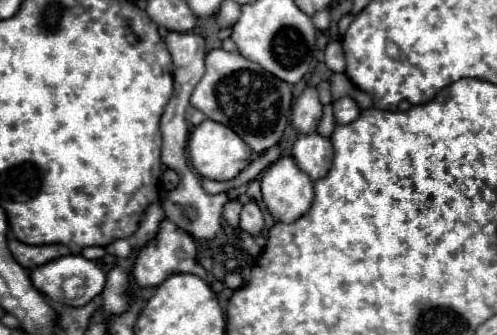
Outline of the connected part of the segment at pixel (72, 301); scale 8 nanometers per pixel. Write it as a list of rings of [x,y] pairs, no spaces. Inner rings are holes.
[[[82,255],[60,257],[60,261],[50,261],[48,265],[40,265],[30,271],[32,285],[46,295],[50,301],[58,301],[70,307],[82,307],[102,293],[106,285],[106,274],[96,261],[84,259]]]

